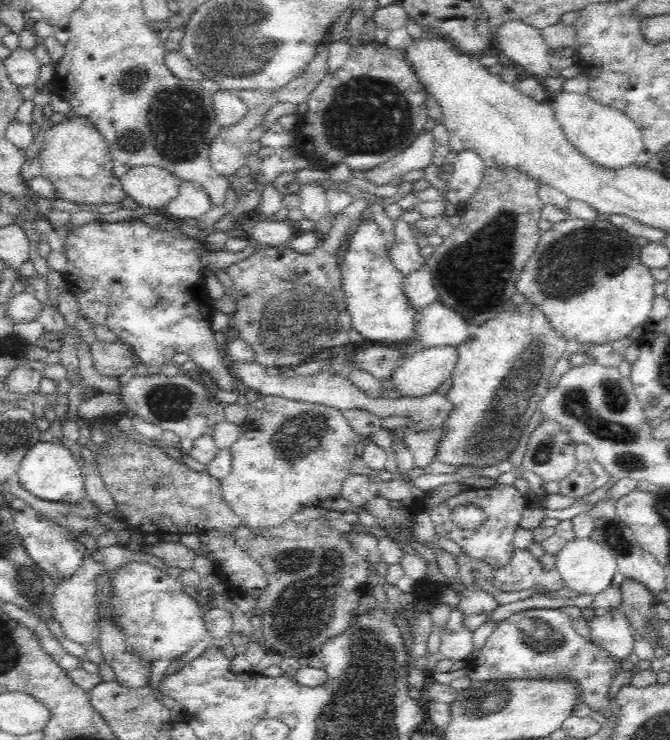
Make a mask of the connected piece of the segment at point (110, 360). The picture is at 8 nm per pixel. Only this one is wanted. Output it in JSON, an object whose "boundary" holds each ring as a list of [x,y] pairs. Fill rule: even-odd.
{"boundary":[[[96,340],[90,345],[90,354],[94,368],[102,376],[119,377],[137,363],[134,356],[118,340],[115,342]]]}

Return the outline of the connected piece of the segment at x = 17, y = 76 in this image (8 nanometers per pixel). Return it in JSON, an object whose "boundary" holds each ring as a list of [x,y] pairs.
{"boundary":[[[18,47],[3,59],[3,63],[8,80],[14,86],[24,88],[24,86],[32,86],[38,82],[42,65],[34,55],[34,50]]]}

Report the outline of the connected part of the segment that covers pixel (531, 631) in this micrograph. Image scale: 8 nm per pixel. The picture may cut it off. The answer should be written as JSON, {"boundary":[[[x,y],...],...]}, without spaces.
{"boundary":[[[532,608],[516,612],[499,622],[467,669],[469,679],[476,681],[570,673],[580,681],[580,693],[586,695],[586,704],[607,717],[612,713],[608,690],[612,680],[622,671],[622,659],[578,634],[563,609]]]}

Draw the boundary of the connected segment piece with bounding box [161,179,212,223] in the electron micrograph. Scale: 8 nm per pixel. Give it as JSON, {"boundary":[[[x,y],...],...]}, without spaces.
{"boundary":[[[181,179],[178,194],[165,202],[161,212],[182,223],[187,218],[200,217],[211,207],[210,199],[200,184]]]}

